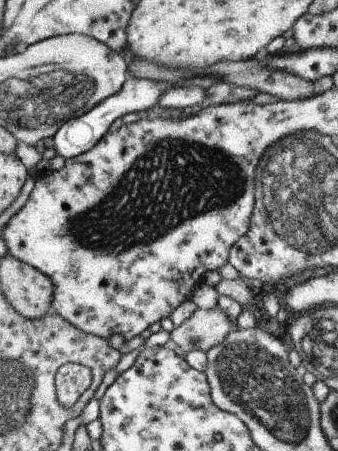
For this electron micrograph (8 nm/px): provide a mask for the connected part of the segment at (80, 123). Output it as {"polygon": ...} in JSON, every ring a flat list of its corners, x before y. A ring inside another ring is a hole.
{"polygon":[[127,79,118,93,107,97,84,115,63,123,63,126,57,129,57,132,51,137,53,142,51,147,55,150,55,154,61,156,64,160,87,152,97,141,102,140,103,135,108,131,115,119,131,112,141,112,152,108,168,88,174,87,160,82,153,82,152,80]]}

